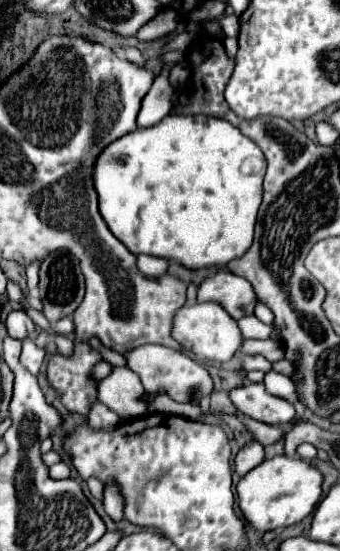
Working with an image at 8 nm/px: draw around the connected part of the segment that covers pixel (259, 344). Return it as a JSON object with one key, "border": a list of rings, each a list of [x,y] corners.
{"border":[[[245,339],[243,341],[243,351],[247,355],[263,355],[271,363],[281,361],[285,357],[285,349],[283,347],[279,349],[279,341],[273,341],[273,339],[267,339],[267,341],[251,341],[251,339]]]}

